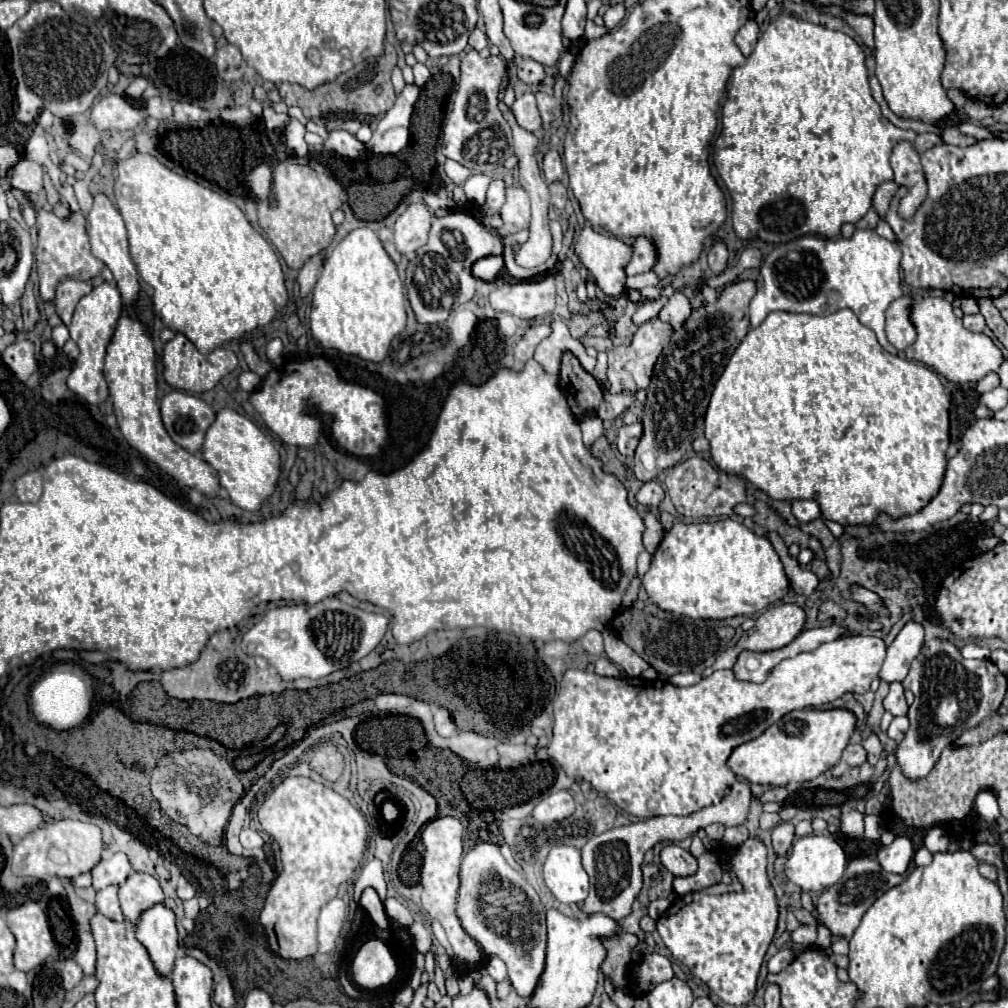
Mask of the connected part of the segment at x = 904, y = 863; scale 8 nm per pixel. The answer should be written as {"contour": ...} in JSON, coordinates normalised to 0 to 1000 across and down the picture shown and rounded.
{"contour":[[[891,828],[883,838],[875,838],[871,842],[871,856],[883,866],[897,866],[907,848],[905,836],[901,830]]]}

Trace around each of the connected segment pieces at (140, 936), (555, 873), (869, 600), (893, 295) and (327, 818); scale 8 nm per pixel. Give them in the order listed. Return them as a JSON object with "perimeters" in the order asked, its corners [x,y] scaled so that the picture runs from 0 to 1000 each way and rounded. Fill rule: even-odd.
{"perimeters":[[[[163,898],[143,904],[135,920],[135,932],[145,939],[157,967],[167,969],[173,961],[175,949],[179,947],[173,906]]],[[[552,838],[540,856],[540,874],[558,896],[577,896],[583,890],[583,868],[569,838]]],[[[847,580],[847,582],[845,582],[845,592],[847,592],[847,596],[859,600],[863,606],[873,608],[873,610],[879,610],[879,604],[875,602],[875,598],[873,598],[873,594],[871,594],[869,588],[865,588],[865,586],[861,586],[861,584],[855,584],[855,582],[849,582],[849,580]]],[[[849,227],[843,237],[798,233],[772,243],[754,263],[754,273],[750,277],[752,289],[744,299],[744,320],[752,324],[764,309],[821,313],[825,311],[825,303],[827,309],[841,305],[855,322],[869,330],[873,342],[889,352],[891,348],[879,336],[877,309],[887,297],[895,295],[893,255],[895,251],[889,241],[875,237],[867,227]]],[[[362,709],[341,712],[308,723],[308,729],[303,730],[281,751],[274,754],[250,780],[254,783],[254,789],[244,805],[236,834],[244,844],[248,844],[245,851],[255,855],[263,853],[263,835],[255,825],[255,818],[260,818],[258,825],[266,826],[278,840],[280,864],[274,868],[266,884],[262,902],[258,906],[258,918],[266,930],[266,941],[270,941],[280,951],[302,951],[313,947],[313,914],[317,902],[335,888],[339,876],[351,870],[351,864],[355,862],[361,850],[365,836],[365,816],[361,809],[345,793],[341,793],[327,781],[313,777],[313,767],[308,761],[308,753],[313,739],[320,737],[320,732],[324,729],[333,726],[352,744],[354,738],[351,735],[351,726],[362,712]],[[240,826],[256,828],[258,832],[254,834],[258,838],[244,840],[244,834],[238,832]]]]}

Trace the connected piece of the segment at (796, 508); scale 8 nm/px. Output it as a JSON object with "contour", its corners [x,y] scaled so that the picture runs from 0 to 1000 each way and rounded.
{"contour":[[[792,495],[792,497],[786,497],[786,509],[796,519],[802,519],[802,517],[812,515],[815,511],[813,509],[813,503],[812,503],[812,499],[808,495]]]}

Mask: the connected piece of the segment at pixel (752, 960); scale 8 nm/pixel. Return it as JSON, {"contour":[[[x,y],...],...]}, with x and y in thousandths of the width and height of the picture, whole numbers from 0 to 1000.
{"contour":[[[752,830],[740,832],[730,840],[730,846],[724,848],[724,862],[730,866],[732,874],[736,876],[734,886],[720,886],[712,890],[683,886],[679,890],[671,890],[667,898],[651,914],[651,922],[659,932],[659,938],[665,941],[665,945],[675,955],[679,955],[687,963],[687,967],[690,967],[696,975],[700,975],[704,983],[708,983],[716,993],[722,993],[724,997],[740,997],[748,989],[752,963],[772,918],[772,894],[760,866],[760,856],[762,856],[760,848],[762,842],[758,834],[754,834]]]}

